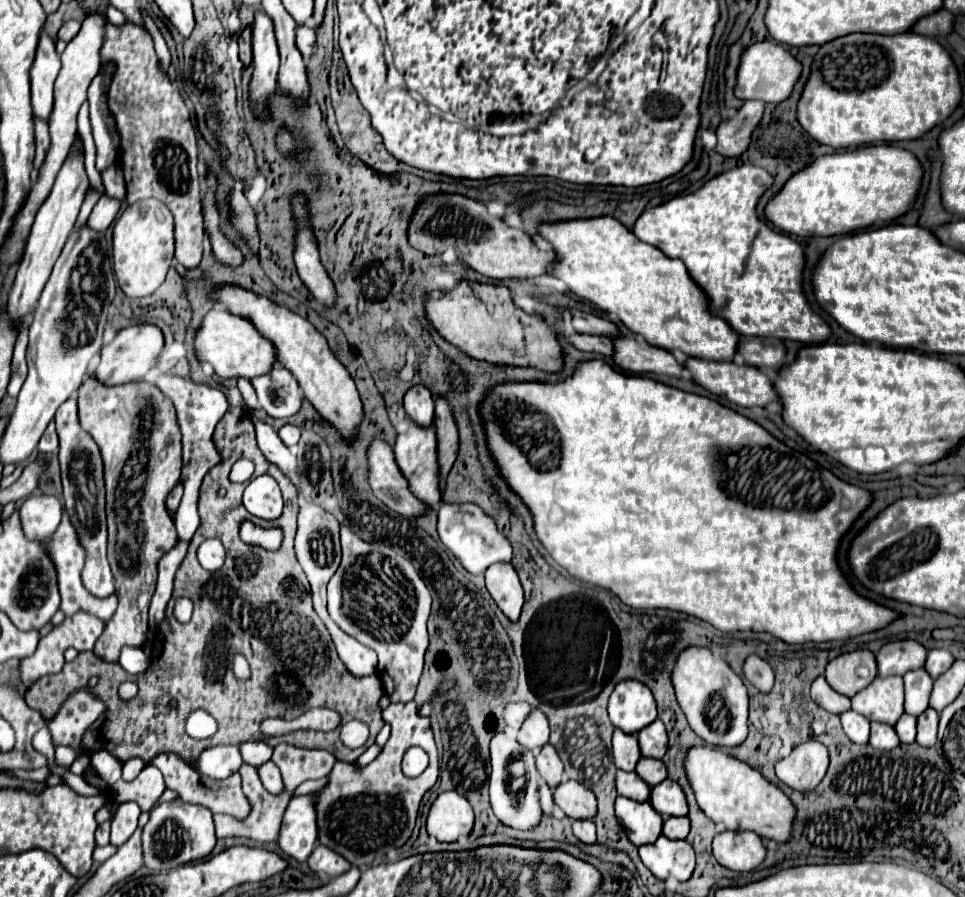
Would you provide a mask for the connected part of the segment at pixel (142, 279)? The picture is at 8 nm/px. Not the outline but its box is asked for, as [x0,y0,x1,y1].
[114,198,174,298]

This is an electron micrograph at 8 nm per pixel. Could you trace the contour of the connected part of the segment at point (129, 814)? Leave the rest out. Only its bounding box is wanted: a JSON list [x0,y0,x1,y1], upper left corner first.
[110,802,140,848]

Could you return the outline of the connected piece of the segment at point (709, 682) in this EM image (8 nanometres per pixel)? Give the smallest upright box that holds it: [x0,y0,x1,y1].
[672,648,748,746]

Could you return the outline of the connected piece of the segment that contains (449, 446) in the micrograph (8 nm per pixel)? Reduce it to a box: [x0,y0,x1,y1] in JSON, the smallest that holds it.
[436,398,458,490]

